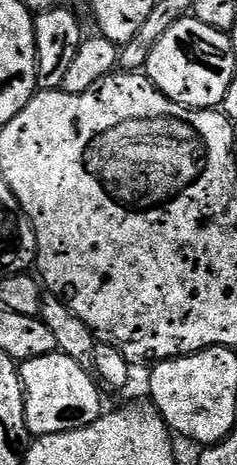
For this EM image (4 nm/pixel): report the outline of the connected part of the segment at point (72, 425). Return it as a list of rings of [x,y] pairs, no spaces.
[[[54,353],[26,359],[20,364],[19,370],[21,387],[25,391],[25,430],[30,436],[58,435],[83,429],[101,418],[102,388],[98,380],[90,372],[75,365],[71,357]]]

